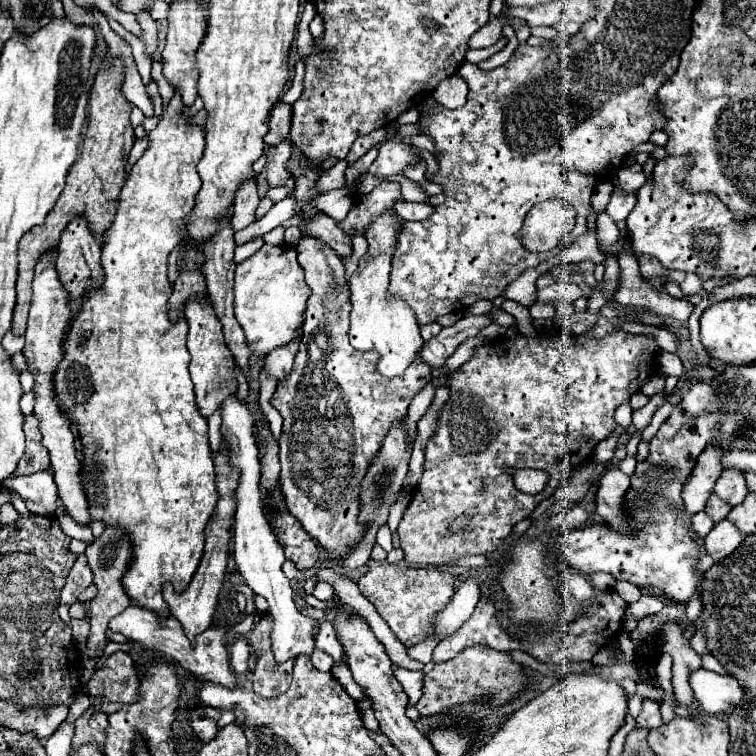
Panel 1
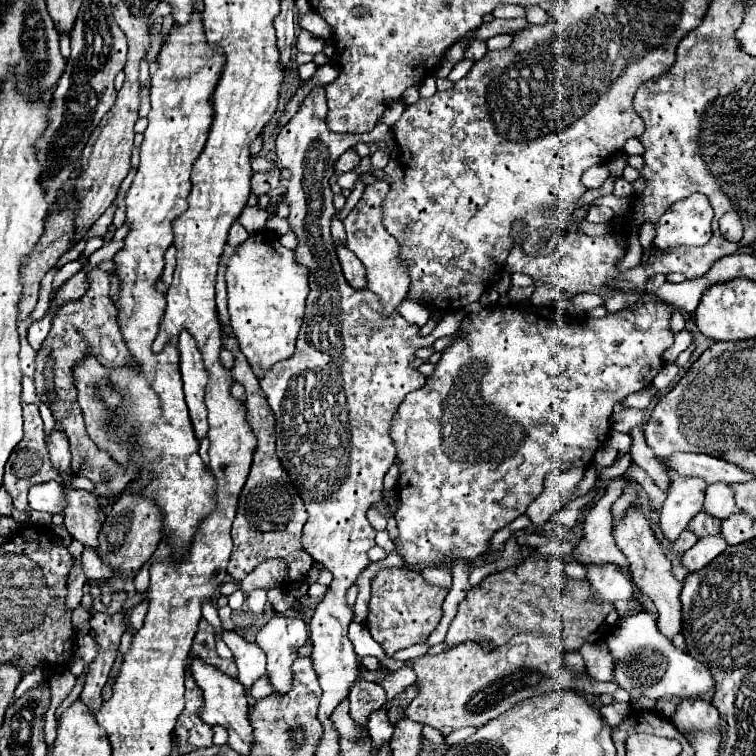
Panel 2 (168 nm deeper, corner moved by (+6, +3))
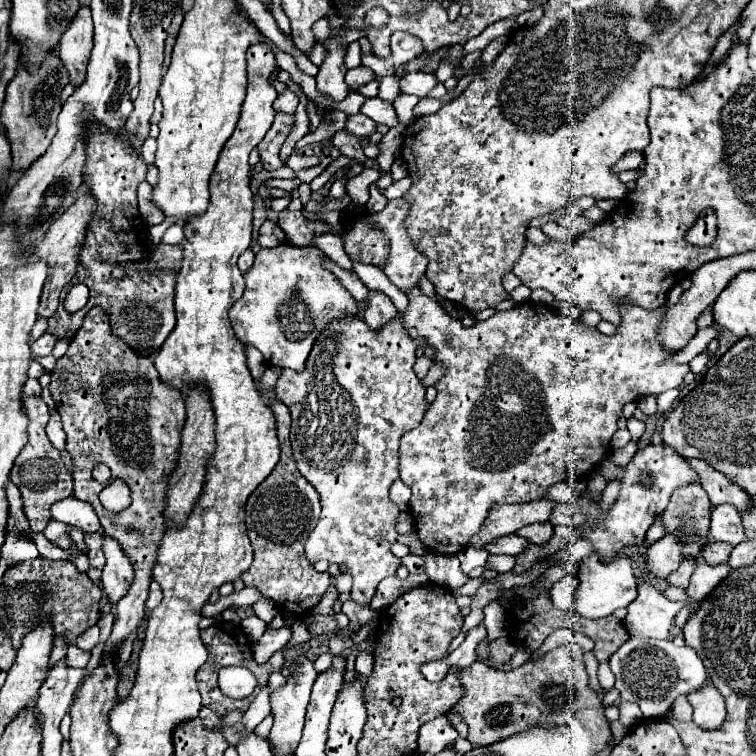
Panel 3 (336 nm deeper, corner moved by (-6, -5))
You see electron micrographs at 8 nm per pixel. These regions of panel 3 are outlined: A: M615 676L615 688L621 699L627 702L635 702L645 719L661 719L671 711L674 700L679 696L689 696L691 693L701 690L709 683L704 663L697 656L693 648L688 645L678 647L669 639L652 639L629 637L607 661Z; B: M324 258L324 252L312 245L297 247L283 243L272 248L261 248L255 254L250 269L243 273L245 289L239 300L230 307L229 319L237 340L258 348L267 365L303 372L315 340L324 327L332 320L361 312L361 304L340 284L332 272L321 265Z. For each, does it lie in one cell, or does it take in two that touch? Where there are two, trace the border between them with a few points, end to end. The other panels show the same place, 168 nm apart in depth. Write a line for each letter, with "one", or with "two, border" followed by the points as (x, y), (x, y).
A: one
B: one

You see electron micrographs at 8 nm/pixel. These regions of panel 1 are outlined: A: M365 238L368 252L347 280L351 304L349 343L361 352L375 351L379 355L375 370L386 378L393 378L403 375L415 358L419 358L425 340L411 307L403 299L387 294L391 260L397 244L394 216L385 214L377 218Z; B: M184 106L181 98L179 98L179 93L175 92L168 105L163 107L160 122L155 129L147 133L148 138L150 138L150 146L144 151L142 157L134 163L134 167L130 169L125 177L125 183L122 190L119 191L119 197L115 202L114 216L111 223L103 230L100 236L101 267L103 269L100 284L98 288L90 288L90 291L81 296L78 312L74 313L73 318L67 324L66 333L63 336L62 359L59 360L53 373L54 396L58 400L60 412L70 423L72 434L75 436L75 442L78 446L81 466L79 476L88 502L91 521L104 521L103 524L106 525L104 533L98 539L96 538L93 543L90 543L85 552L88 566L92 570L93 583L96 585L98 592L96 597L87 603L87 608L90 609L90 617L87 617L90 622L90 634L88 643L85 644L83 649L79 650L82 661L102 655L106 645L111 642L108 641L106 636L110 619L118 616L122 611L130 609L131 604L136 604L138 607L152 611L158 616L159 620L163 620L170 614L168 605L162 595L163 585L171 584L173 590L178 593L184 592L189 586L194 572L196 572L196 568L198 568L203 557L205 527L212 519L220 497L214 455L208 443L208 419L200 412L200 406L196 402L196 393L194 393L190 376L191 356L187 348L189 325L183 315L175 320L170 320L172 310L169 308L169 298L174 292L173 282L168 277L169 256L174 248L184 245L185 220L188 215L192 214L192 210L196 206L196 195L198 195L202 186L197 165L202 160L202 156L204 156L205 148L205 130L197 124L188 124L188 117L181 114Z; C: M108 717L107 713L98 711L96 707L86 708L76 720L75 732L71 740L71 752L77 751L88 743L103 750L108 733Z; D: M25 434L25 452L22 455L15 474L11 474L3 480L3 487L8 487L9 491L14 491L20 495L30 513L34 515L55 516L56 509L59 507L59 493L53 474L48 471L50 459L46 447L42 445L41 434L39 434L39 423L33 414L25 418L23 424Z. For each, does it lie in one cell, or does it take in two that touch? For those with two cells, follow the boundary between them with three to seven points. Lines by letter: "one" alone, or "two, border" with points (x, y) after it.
A: one
B: two, border (106, 527), (115, 526), (119, 528), (129, 540), (130, 558), (119, 582), (131, 603)
C: one
D: two, border (46, 470), (35, 470), (28, 474), (15, 474)

